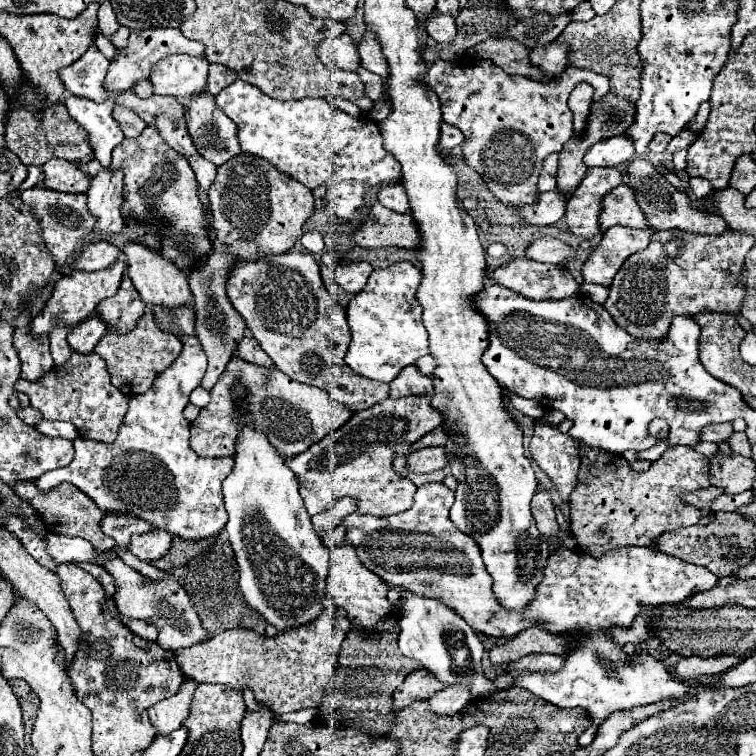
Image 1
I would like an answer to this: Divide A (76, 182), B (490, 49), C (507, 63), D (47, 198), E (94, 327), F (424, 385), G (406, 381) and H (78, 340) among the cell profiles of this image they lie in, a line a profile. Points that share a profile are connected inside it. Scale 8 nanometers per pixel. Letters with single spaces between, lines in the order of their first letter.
A
B C
D
E H
F G

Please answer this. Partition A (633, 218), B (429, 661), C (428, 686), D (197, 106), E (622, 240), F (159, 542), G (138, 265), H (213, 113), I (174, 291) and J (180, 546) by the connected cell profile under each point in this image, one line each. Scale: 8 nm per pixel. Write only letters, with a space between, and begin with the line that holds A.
A
B
C
D H
E
F
G I
J

